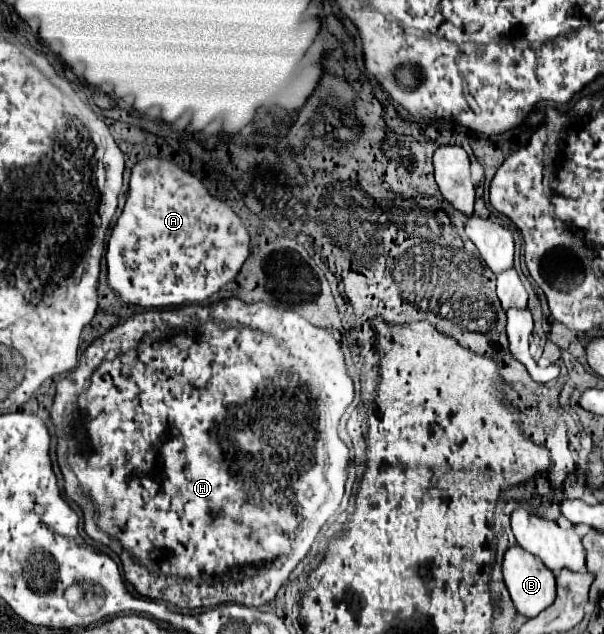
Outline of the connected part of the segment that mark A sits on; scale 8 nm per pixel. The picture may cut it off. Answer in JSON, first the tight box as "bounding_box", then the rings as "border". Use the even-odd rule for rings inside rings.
{"bounding_box":[106,157,250,309],"border":[[[146,157],[138,163],[132,165],[132,175],[130,175],[130,189],[128,189],[128,199],[126,205],[122,209],[122,215],[118,217],[110,239],[108,239],[108,249],[106,249],[106,261],[108,261],[108,287],[122,299],[124,305],[128,307],[142,307],[142,309],[150,309],[150,307],[178,307],[184,303],[206,303],[212,295],[216,295],[224,285],[228,285],[230,281],[236,279],[236,273],[240,271],[240,267],[244,265],[244,261],[248,259],[250,253],[250,235],[242,223],[242,219],[218,197],[214,197],[204,183],[194,177],[192,173],[184,171],[182,167],[178,167],[176,163],[162,159],[162,157]]]}

